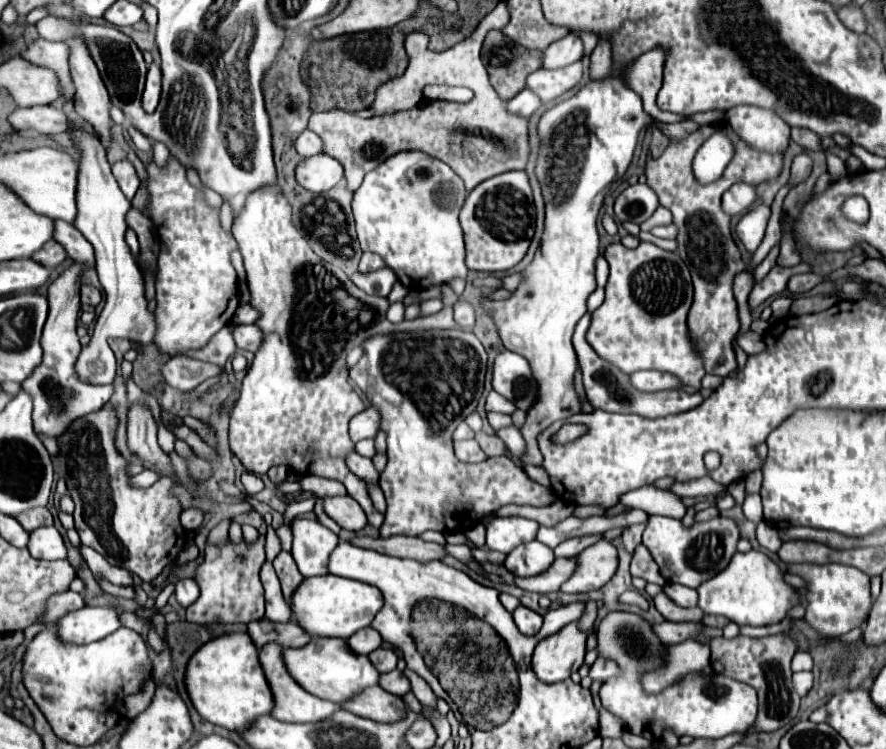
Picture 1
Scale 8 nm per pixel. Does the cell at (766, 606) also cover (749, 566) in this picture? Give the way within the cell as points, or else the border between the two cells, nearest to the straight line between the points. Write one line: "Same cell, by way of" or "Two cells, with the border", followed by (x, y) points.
Same cell, by way of (759, 586)

